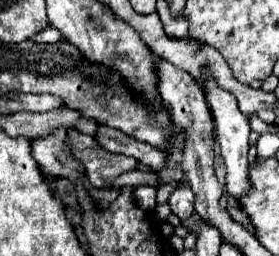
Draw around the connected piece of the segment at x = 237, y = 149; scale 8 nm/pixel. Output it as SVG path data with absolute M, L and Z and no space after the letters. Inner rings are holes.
M208 81L206 83L206 99L208 99L208 105L212 109L212 115L214 115L214 125L216 125L216 133L218 133L218 141L220 141L220 149L222 149L222 157L224 157L224 163L226 163L226 193L238 201L242 199L250 189L252 189L252 183L248 179L248 135L250 135L250 125L248 125L248 117L242 117L240 111L238 111L238 105L236 105L236 99L228 93L228 91L222 91L214 81Z

